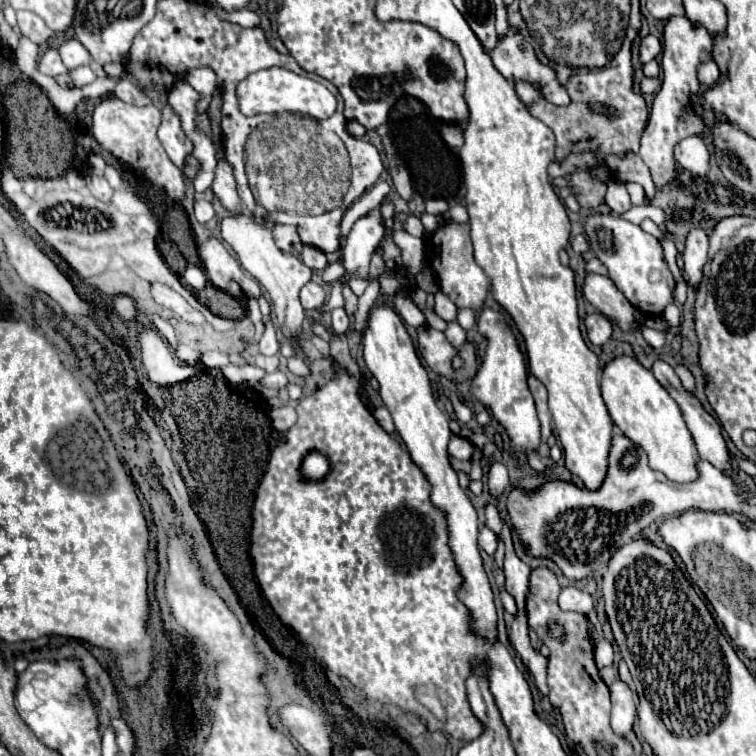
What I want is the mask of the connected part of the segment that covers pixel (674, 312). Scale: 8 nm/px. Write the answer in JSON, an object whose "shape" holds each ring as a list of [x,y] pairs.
{"shape":[[[671,303],[671,305],[667,305],[667,307],[665,307],[663,317],[667,319],[669,327],[675,327],[675,325],[679,325],[679,323],[681,323],[681,311],[677,309],[677,305],[675,305],[675,303]]]}

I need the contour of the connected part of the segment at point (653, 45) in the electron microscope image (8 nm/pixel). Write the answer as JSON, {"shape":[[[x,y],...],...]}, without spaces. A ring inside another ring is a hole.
{"shape":[[[647,35],[641,41],[641,63],[649,63],[659,55],[659,51],[661,51],[661,41],[655,35]]]}

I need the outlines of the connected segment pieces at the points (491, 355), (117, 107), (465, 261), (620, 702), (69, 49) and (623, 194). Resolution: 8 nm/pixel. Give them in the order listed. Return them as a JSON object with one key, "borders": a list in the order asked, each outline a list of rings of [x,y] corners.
{"borders":[[[[485,309],[477,321],[481,335],[487,339],[487,351],[483,357],[483,363],[473,377],[469,391],[471,395],[481,401],[485,407],[491,409],[495,421],[503,425],[503,429],[509,435],[513,457],[519,459],[527,451],[537,451],[539,449],[539,419],[535,411],[535,403],[531,397],[531,391],[527,389],[527,367],[525,359],[519,351],[517,339],[511,333],[511,329],[505,323],[505,317],[499,311]]],[[[103,97],[95,105],[95,111],[93,111],[91,133],[101,143],[103,149],[111,151],[117,159],[121,159],[125,165],[129,165],[129,169],[135,169],[141,175],[145,175],[153,187],[163,189],[165,195],[171,197],[173,201],[181,201],[185,197],[183,173],[171,163],[161,141],[157,139],[159,123],[161,123],[161,111],[157,111],[155,105],[137,107],[133,103],[125,103],[117,97]]],[[[443,223],[435,233],[433,239],[439,249],[437,259],[439,259],[439,267],[437,267],[437,275],[439,275],[439,283],[441,283],[441,291],[445,295],[449,295],[449,299],[459,307],[469,307],[473,311],[479,311],[485,303],[485,297],[489,293],[489,277],[485,275],[485,271],[475,263],[473,259],[473,247],[471,247],[471,239],[469,239],[469,225],[467,223]]],[[[621,679],[613,681],[611,689],[611,703],[613,703],[613,711],[611,711],[611,727],[617,735],[629,735],[629,731],[633,729],[633,721],[635,721],[635,699],[633,699],[633,691],[629,689],[629,685]]],[[[69,39],[65,43],[59,45],[59,53],[61,53],[61,59],[65,63],[65,67],[69,71],[81,67],[81,65],[89,65],[91,63],[91,55],[89,51],[77,41],[77,39]]],[[[611,181],[611,183],[609,183],[607,195],[605,195],[605,203],[611,207],[611,211],[613,211],[615,215],[621,215],[621,213],[625,213],[625,211],[631,209],[629,193],[627,193],[627,189],[623,189],[623,185],[617,183],[617,181]]]]}

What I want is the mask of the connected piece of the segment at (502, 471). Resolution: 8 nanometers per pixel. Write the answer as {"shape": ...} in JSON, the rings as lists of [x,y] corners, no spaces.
{"shape":[[[493,463],[489,469],[489,481],[487,481],[491,497],[501,497],[505,489],[509,487],[509,477],[507,477],[507,467],[503,463]]]}

